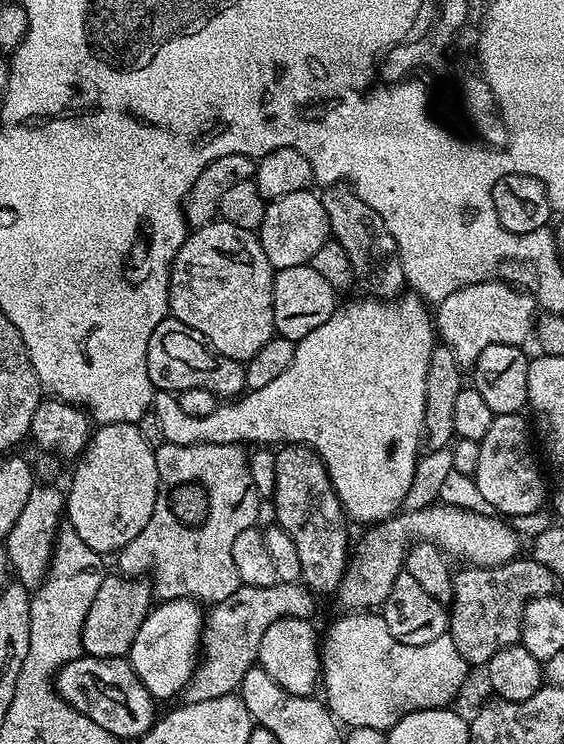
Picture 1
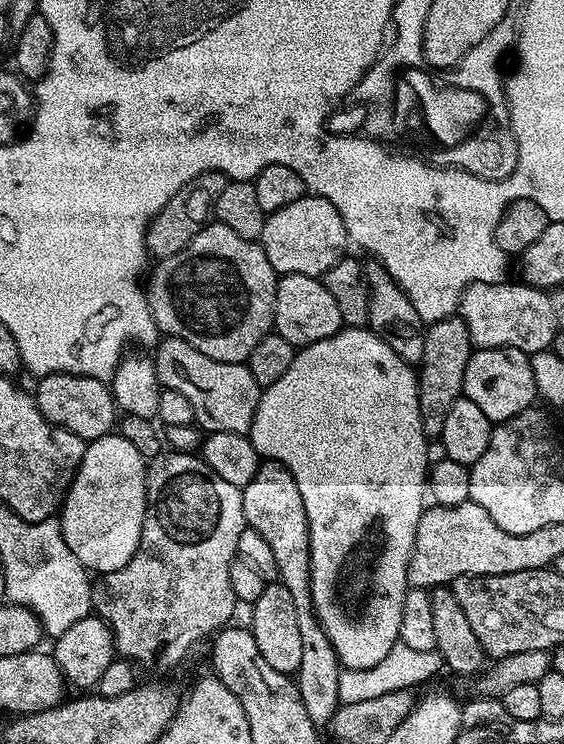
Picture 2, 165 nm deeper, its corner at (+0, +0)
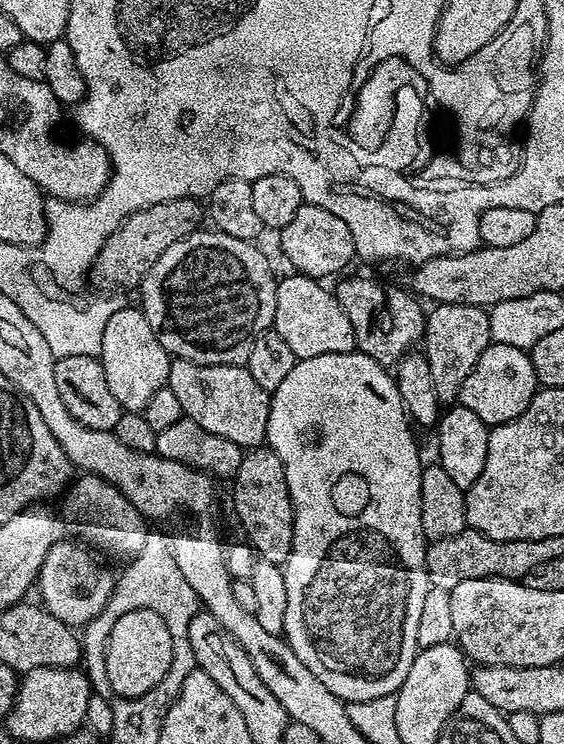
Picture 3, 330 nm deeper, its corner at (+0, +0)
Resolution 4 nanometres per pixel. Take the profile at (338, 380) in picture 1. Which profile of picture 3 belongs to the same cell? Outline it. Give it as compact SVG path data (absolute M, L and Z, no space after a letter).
M359 350L347 352L346 354L318 354L318 358L297 360L294 370L290 370L290 374L283 380L282 386L278 386L278 390L271 393L270 396L270 418L266 422L266 434L268 435L266 444L274 454L278 454L278 458L282 458L282 466L286 470L286 486L290 490L290 498L294 506L294 546L290 550L290 558L282 565L284 577L286 578L287 592L286 622L284 623L282 635L288 641L288 645L294 650L294 654L298 654L298 658L302 658L302 662L306 662L310 674L314 674L314 678L318 678L318 682L324 683L326 690L330 690L330 694L334 694L339 700L343 700L348 704L366 702L367 700L391 696L396 693L402 686L402 682L406 682L406 674L410 674L410 666L414 666L414 658L420 648L420 643L418 642L418 617L422 614L422 602L426 602L426 594L430 585L428 582L428 571L424 565L426 537L422 530L422 498L420 497L422 474L425 465L422 461L420 462L420 452L416 449L416 436L411 430L413 431L410 427L410 417L407 410L404 409L402 394L398 394L395 375L385 365L374 362L374 358L370 358L365 352Z

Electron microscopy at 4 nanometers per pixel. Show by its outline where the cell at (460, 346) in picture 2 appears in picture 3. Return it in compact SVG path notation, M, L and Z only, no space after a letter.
M436 304L424 317L422 351L430 362L434 386L441 405L452 406L460 399L462 382L474 370L474 362L493 343L488 312L479 304Z

